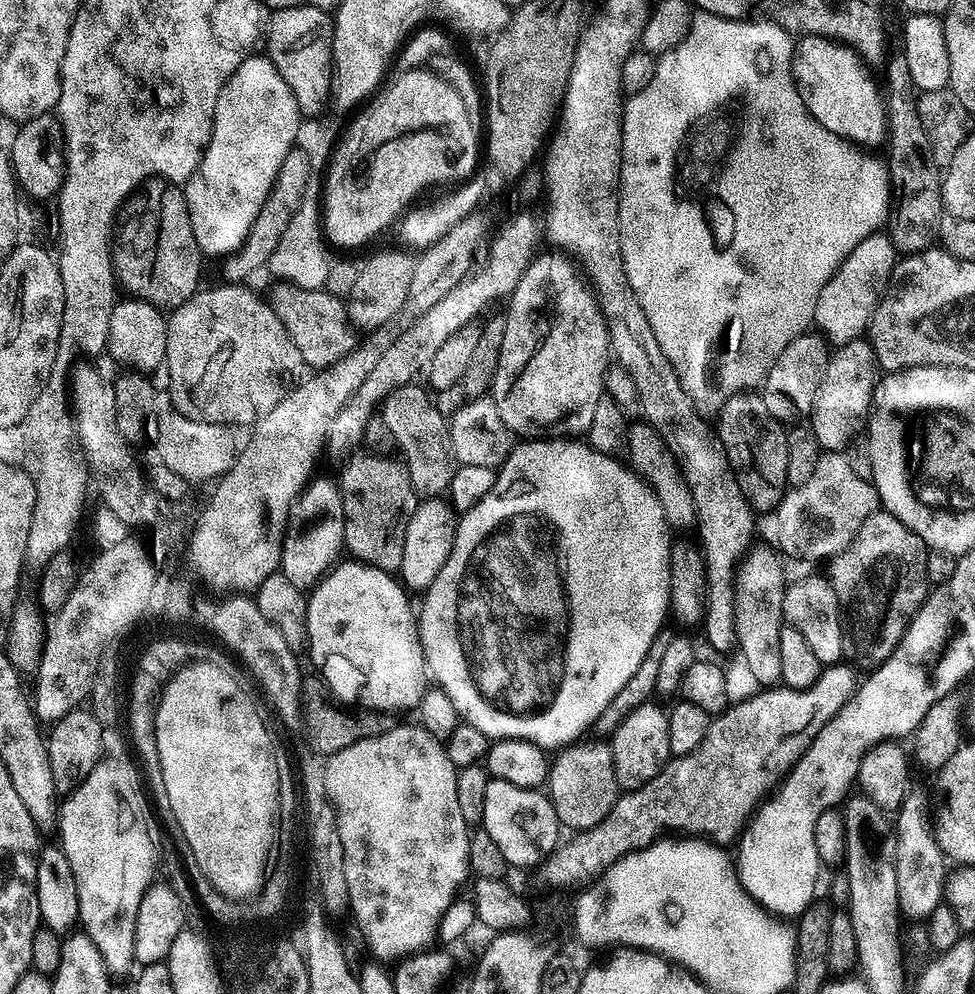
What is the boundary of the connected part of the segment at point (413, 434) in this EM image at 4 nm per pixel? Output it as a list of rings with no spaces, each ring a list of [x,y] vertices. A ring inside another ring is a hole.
[[[419,383],[403,384],[389,394],[387,403],[396,413],[387,417],[390,430],[398,441],[399,451],[404,451],[408,466],[408,484],[417,497],[432,498],[443,493],[450,486],[456,469],[456,455],[452,449],[450,424],[440,412],[428,412],[432,400],[419,388]]]

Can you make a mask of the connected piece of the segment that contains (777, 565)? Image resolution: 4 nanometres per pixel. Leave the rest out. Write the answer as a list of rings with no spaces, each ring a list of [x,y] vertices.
[[[760,544],[749,547],[739,561],[736,570],[736,605],[734,626],[738,652],[744,655],[748,672],[760,686],[776,686],[781,683],[782,665],[778,654],[779,635],[786,627],[782,598],[786,587],[781,553],[775,547]]]

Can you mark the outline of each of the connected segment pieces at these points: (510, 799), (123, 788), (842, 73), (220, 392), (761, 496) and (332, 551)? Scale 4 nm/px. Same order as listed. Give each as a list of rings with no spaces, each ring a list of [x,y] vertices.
[[[489,779],[482,831],[494,838],[498,850],[513,869],[532,868],[544,863],[561,843],[562,825],[554,806],[543,791],[510,786],[510,782]]]
[[[102,758],[90,770],[90,774],[74,791],[67,793],[68,800],[58,808],[59,847],[70,858],[70,870],[74,870],[74,882],[78,882],[79,927],[98,946],[102,962],[113,977],[124,976],[134,968],[134,922],[138,918],[138,906],[142,906],[142,894],[157,879],[156,844],[148,829],[148,808],[144,805],[145,789],[140,789],[142,776],[128,760]]]
[[[800,36],[792,49],[792,77],[806,110],[826,130],[857,146],[874,144],[886,134],[885,101],[852,48],[826,36]]]
[[[224,282],[221,288],[205,287],[182,306],[171,309],[167,317],[166,388],[171,393],[173,406],[190,419],[229,426],[254,426],[306,375],[302,354],[298,354],[298,346],[294,346],[290,334],[286,334],[286,326],[278,322],[278,314],[274,314],[271,303],[244,286],[240,282]]]
[[[741,394],[733,396],[722,409],[722,417],[718,423],[720,441],[726,446],[726,454],[730,458],[730,466],[736,475],[738,486],[742,486],[742,494],[746,494],[748,505],[757,513],[771,513],[782,502],[790,485],[788,482],[788,432],[785,425],[770,410],[766,410],[766,402],[760,394]]]
[[[313,479],[292,504],[288,528],[284,532],[279,571],[290,578],[293,586],[311,590],[327,572],[332,571],[344,551],[344,507],[339,483],[335,479]]]

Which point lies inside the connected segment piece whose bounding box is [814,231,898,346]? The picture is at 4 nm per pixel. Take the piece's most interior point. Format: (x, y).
(847, 303)

